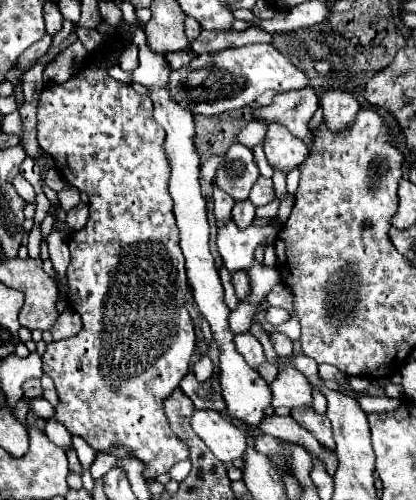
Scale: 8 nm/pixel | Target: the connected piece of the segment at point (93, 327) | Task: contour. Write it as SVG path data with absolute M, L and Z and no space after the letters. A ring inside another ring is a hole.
M112 43L110 57L96 57L94 63L84 61L76 75L62 85L44 87L38 99L40 147L52 155L62 177L90 197L90 219L68 241L72 255L68 265L68 301L84 319L84 327L74 337L50 343L42 355L42 369L54 379L60 395L54 419L72 435L84 437L96 451L108 451L116 445L132 449L134 457L146 463L144 477L154 481L156 475L166 473L174 463L188 459L186 443L168 425L164 401L188 373L196 335L186 307L190 287L178 245L178 227L174 225L174 201L168 191L170 163L164 149L166 133L152 117L152 101L108 75L110 65L118 65L124 49L126 43Z

